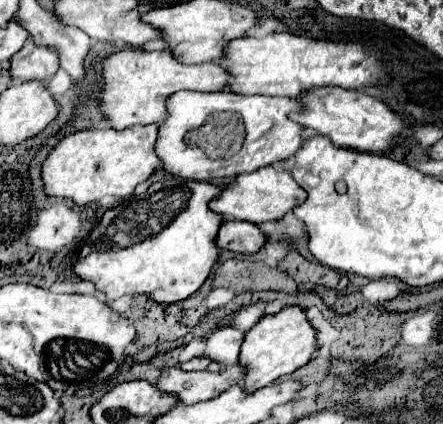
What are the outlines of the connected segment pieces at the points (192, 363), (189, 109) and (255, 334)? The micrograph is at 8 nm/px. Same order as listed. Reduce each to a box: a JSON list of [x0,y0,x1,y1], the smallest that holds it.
[[180,357,222,371],[156,91,302,181],[238,307,316,391]]

